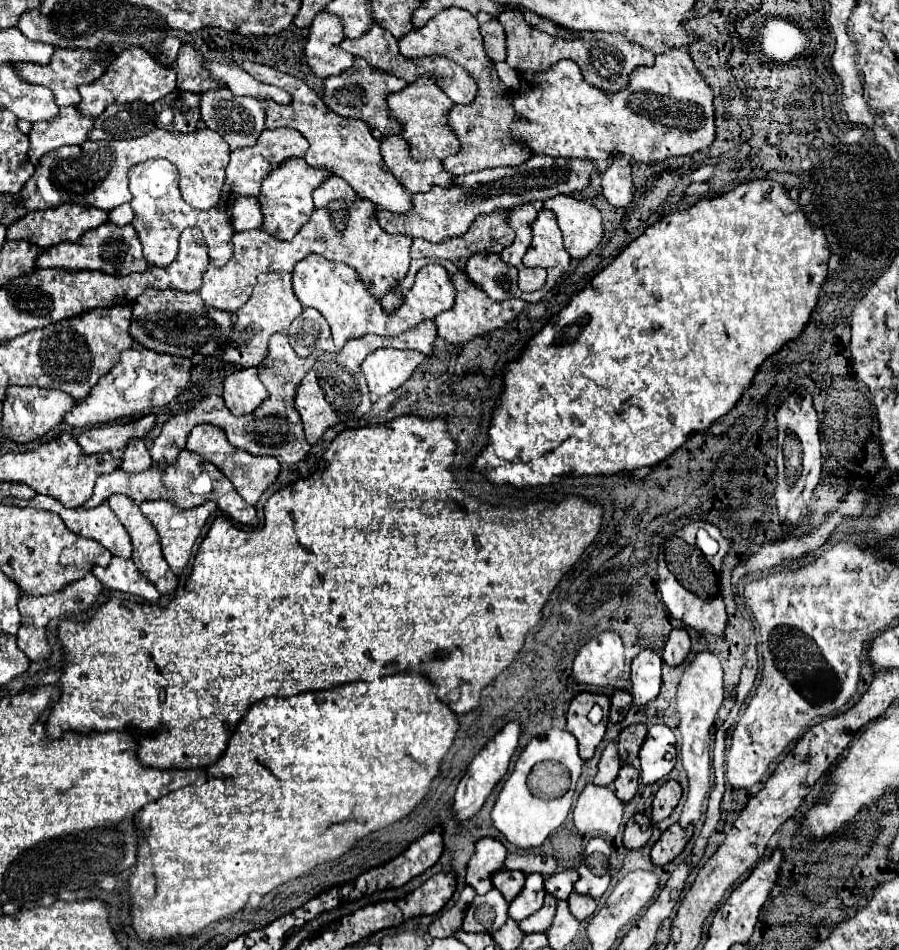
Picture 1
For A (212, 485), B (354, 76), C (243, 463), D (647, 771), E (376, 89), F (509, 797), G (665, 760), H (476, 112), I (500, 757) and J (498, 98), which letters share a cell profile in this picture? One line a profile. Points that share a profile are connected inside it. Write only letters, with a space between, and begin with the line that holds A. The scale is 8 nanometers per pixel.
A
B E
C
D G
F
H J
I

